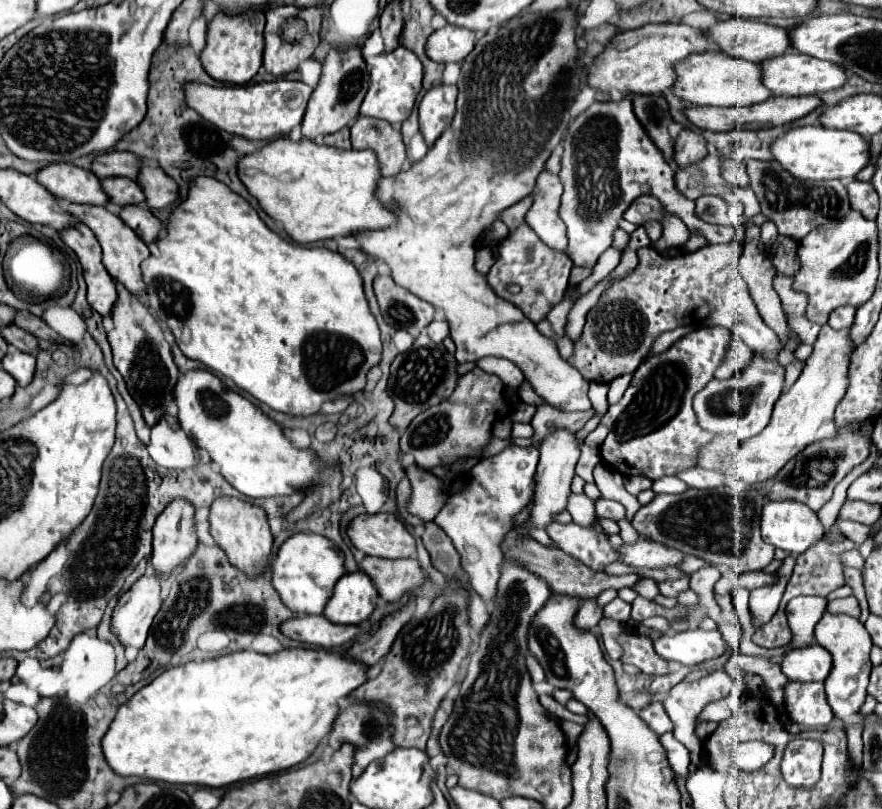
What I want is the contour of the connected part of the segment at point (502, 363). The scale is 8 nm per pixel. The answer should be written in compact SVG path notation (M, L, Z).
M481 358L475 364L477 364L477 368L499 376L505 382L505 386L509 386L513 390L517 390L519 384L525 380L523 370L517 364L513 364L509 360L503 360L503 358Z

